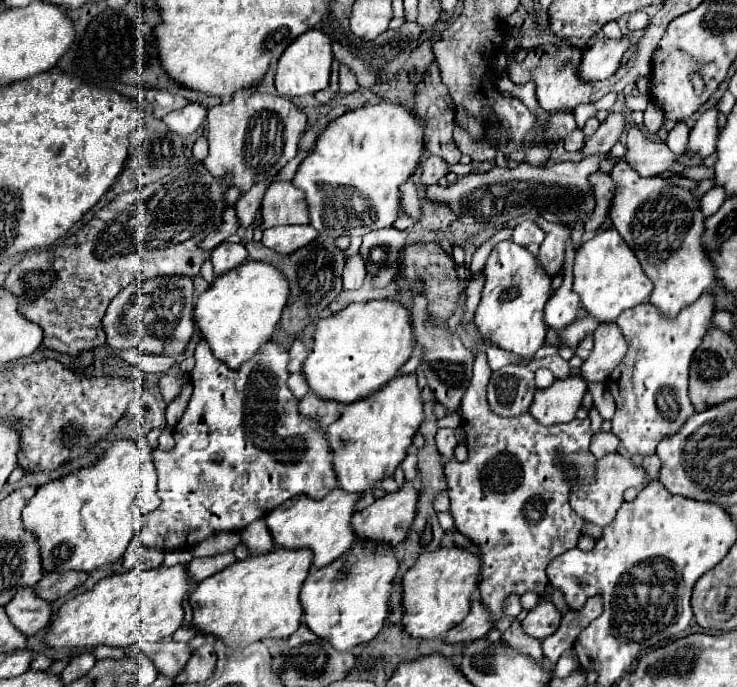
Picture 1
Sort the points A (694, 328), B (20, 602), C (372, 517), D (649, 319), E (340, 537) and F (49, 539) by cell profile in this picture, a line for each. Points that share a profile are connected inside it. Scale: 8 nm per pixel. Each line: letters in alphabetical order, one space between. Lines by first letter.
A D
B
C
E
F

